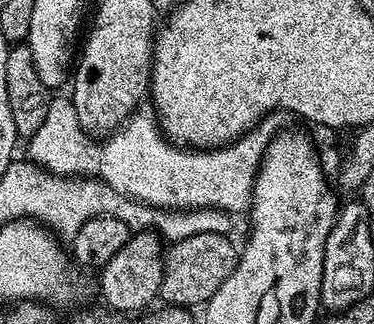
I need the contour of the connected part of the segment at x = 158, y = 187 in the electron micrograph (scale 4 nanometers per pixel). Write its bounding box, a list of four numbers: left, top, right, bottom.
[27,96,281,215]

